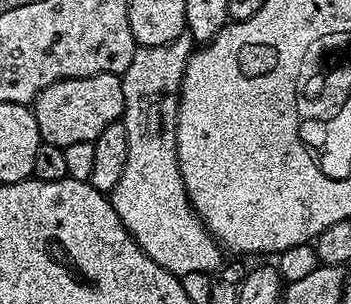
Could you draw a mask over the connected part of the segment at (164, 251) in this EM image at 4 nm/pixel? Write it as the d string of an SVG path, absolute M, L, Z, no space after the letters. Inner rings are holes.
M187 31L178 35L178 39L170 39L170 43L162 43L162 47L137 48L134 59L130 59L130 67L120 77L122 95L124 96L123 122L126 127L126 139L130 139L130 155L126 155L126 171L122 171L122 179L114 186L110 200L114 211L118 211L118 219L130 231L130 235L158 263L158 267L166 267L178 278L190 275L190 271L202 271L215 274L216 268L224 261L225 250L211 231L204 226L182 179L182 171L178 167L176 154L176 120L180 110L180 88L186 71L186 63L194 52L194 42Z

